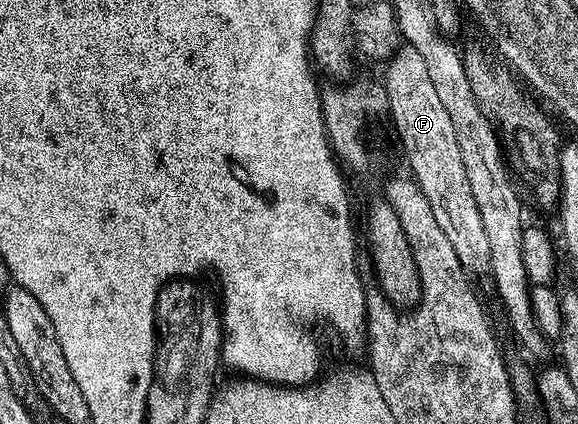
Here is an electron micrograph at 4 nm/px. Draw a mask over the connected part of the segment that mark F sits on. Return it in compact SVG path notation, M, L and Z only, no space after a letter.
M400 46L393 51L387 61L388 73L382 83L383 95L388 98L387 111L392 112L392 124L396 127L396 136L404 147L404 156L408 159L411 179L426 194L426 202L430 202L430 210L434 210L434 218L446 238L450 238L450 246L454 246L454 254L458 254L458 262L465 273L484 272L490 258L490 242L486 242L486 229L482 227L482 214L478 214L478 202L474 202L474 194L470 190L470 178L466 174L466 166L462 163L462 150L458 150L458 138L454 134L454 126L441 100L430 83L430 74L426 74L426 62L422 62L422 54L411 46Z

